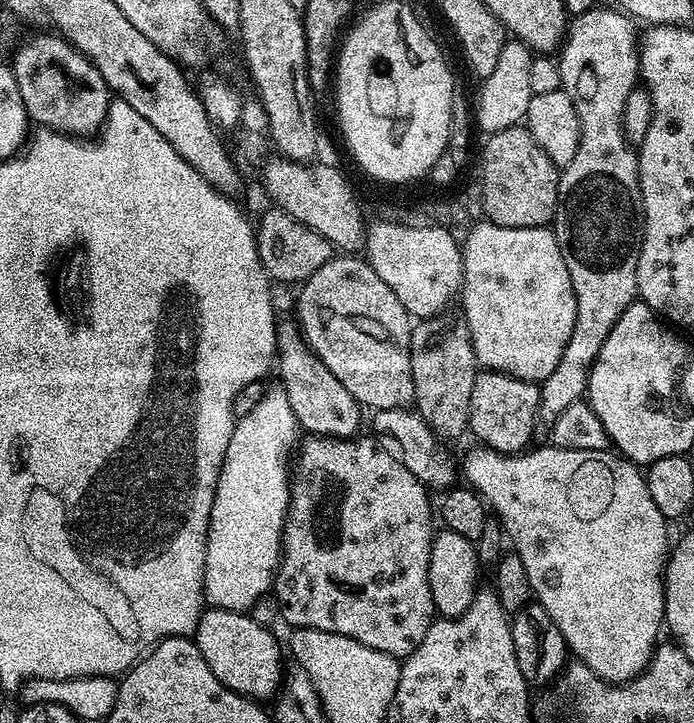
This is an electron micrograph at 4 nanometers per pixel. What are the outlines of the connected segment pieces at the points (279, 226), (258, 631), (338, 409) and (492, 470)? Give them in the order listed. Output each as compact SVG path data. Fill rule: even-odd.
M268 206L268 209L261 214L255 234L256 249L264 271L273 281L281 280L284 284L295 285L297 282L307 280L314 274L314 270L318 270L334 255L332 243L322 234L312 230L286 210L275 206Z
M205 607L204 613L200 615L200 621L194 633L194 639L202 658L206 658L206 666L214 670L214 678L222 682L230 690L234 690L243 696L250 696L257 702L271 701L279 693L282 681L286 675L286 663L284 656L280 653L280 644L276 636L268 628L263 628L252 614L243 612L231 612L225 608Z
M281 319L276 325L276 356L280 360L279 383L286 390L286 398L290 398L290 410L294 410L294 418L301 429L314 436L331 436L348 438L359 433L360 412L362 405L352 397L350 390L330 374L326 362L314 354L314 350L304 341L304 333L300 331L295 319Z
M475 446L468 452L468 457L465 458L464 464L462 460L462 476L469 480L478 491L484 495L484 500L489 504L487 507L500 519L502 527L508 531L508 536L512 539L515 555L522 558L522 566L526 566L526 578L530 582L532 587L532 596L535 603L538 603L544 607L546 614L550 614L550 618L554 618L554 626L558 626L558 630L562 634L564 643L568 645L568 651L579 663L590 666L590 670L598 678L602 678L608 684L615 684L617 686L624 684L627 680L632 680L635 676L639 676L641 672L647 668L648 664L652 660L652 654L656 651L658 641L661 639L660 628L662 632L662 625L664 624L664 566L668 563L670 555L670 540L668 544L668 528L670 528L669 521L665 520L662 510L658 510L658 506L654 506L654 498L650 498L650 490L648 489L648 482L645 473L641 471L637 465L633 464L630 460L625 460L623 456L617 454L612 450L605 450L599 452L598 450L570 450L569 448L553 448L551 446L545 446L545 448L533 447L531 450L525 450L519 454L505 454L502 452L496 452L493 448L486 448L483 446Z

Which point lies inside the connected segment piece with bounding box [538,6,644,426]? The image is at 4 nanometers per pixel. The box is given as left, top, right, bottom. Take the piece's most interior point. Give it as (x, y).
(599, 224)

